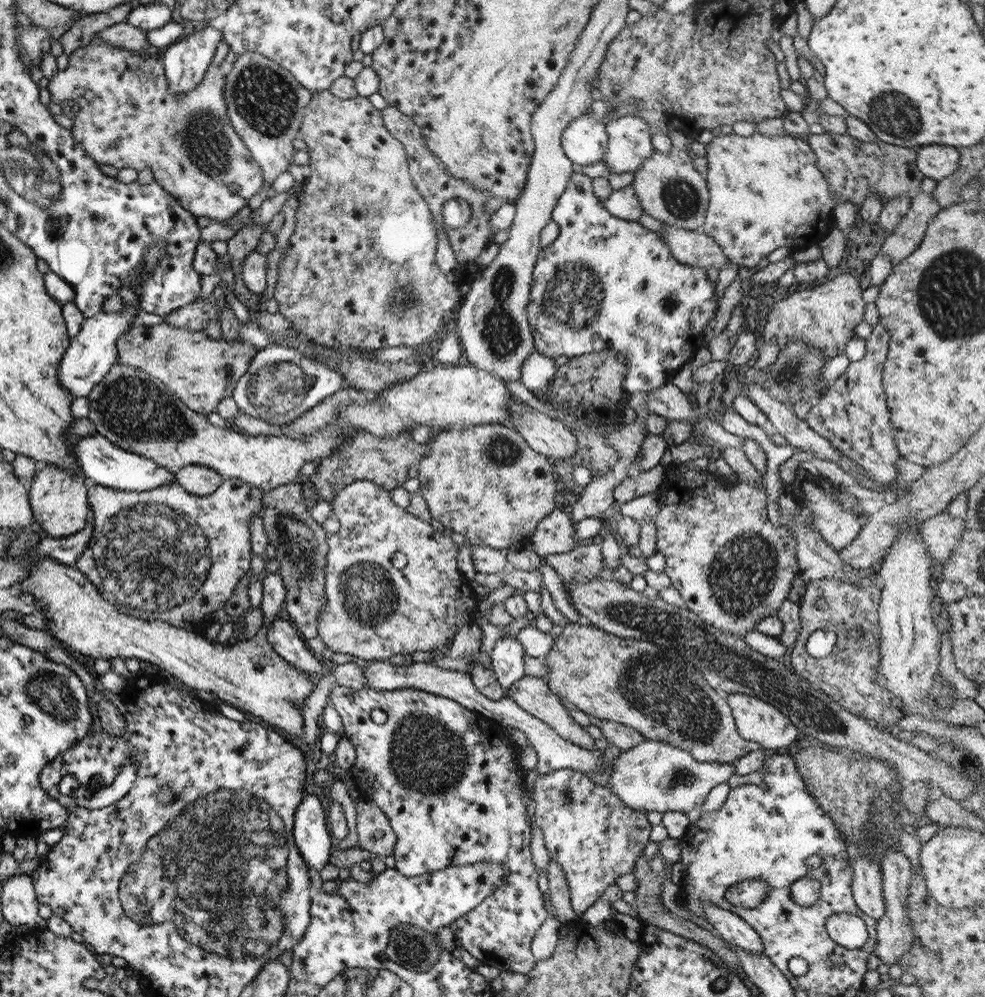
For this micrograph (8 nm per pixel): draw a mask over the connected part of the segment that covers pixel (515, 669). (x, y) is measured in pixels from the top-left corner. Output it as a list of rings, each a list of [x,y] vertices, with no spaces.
[[[505,636],[494,642],[490,665],[494,677],[507,696],[508,688],[523,676],[523,649],[515,637]]]

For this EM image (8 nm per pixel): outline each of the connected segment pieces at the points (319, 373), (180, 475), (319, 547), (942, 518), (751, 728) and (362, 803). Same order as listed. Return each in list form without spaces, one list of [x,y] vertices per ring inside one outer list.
[[[269,344],[253,355],[247,370],[237,379],[230,397],[241,413],[277,426],[299,418],[306,410],[313,408],[337,390],[346,388],[346,385],[341,373],[304,357],[298,349]]]
[[[188,464],[174,474],[174,481],[193,496],[209,496],[225,477],[200,464]]]
[[[291,482],[289,488],[281,486],[264,491],[261,502],[264,509],[260,519],[268,544],[275,549],[275,559],[279,563],[277,573],[281,575],[286,595],[282,615],[291,622],[298,633],[307,640],[315,638],[317,615],[325,604],[324,566],[328,544],[327,534],[307,511],[301,496],[300,482]]]
[[[944,511],[921,522],[920,537],[925,548],[930,549],[929,555],[933,564],[944,562],[953,552],[963,529],[964,520],[948,515]]]
[[[731,693],[725,697],[737,734],[747,742],[757,742],[762,748],[777,750],[786,748],[803,736],[790,719],[765,701],[741,693]]]
[[[364,798],[357,802],[356,813],[357,846],[381,859],[391,855],[396,836],[387,817]]]

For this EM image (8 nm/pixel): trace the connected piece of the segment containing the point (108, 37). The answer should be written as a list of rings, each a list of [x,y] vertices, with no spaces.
[[[129,21],[112,24],[100,30],[97,35],[101,40],[105,40],[106,44],[117,46],[127,51],[144,53],[149,47],[144,31],[131,26]]]

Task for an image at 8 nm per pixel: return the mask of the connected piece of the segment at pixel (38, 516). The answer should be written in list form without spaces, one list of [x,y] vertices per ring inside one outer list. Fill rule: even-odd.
[[[45,465],[31,478],[28,499],[33,511],[32,520],[43,530],[44,536],[57,539],[82,530],[89,517],[86,489],[90,485],[83,473],[74,473],[57,465]]]

